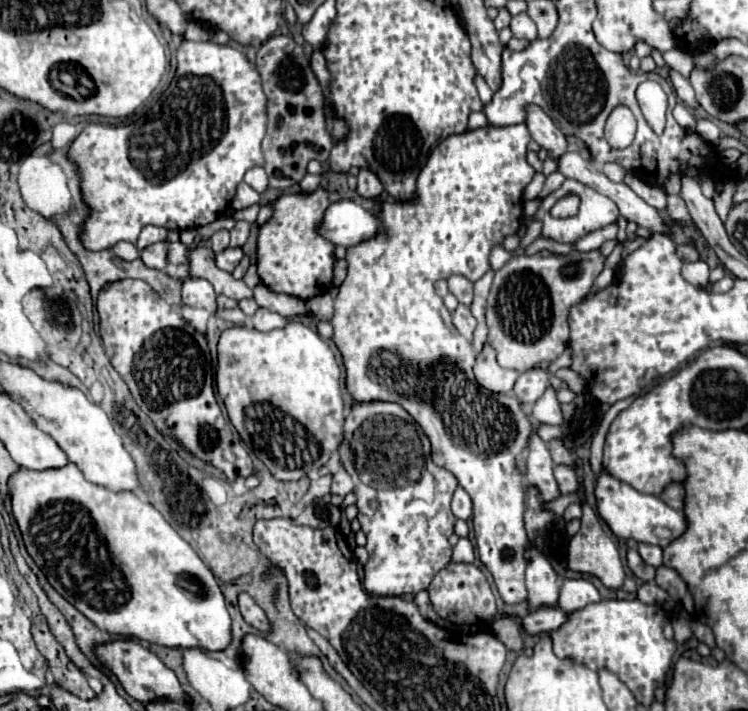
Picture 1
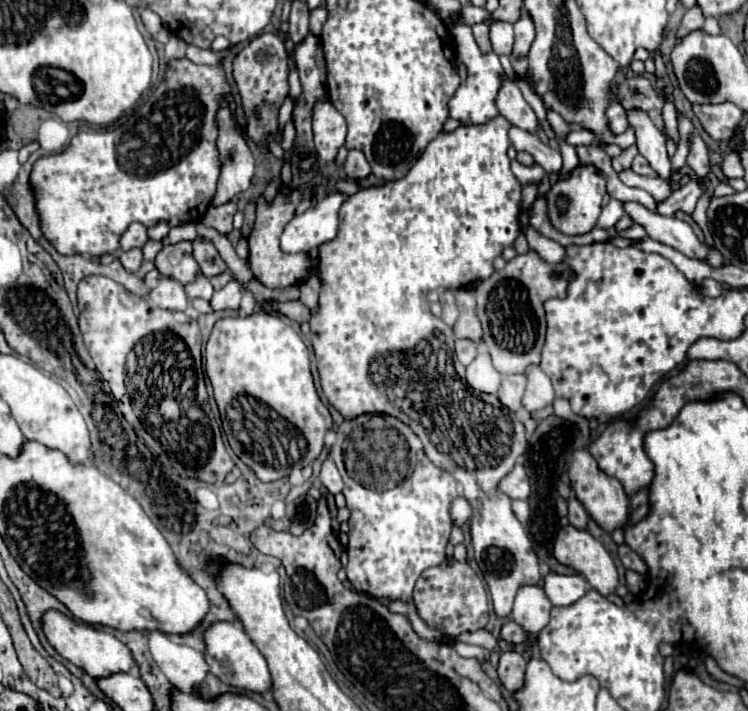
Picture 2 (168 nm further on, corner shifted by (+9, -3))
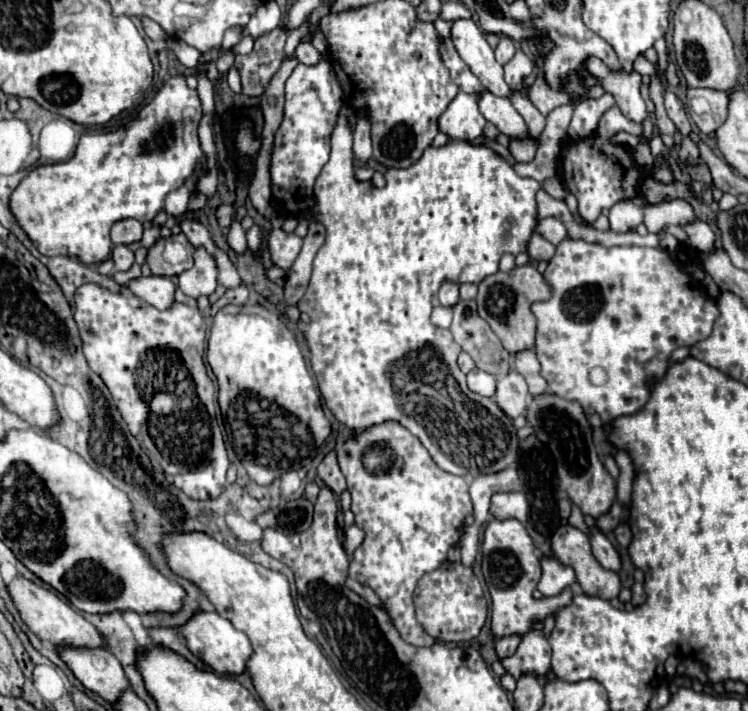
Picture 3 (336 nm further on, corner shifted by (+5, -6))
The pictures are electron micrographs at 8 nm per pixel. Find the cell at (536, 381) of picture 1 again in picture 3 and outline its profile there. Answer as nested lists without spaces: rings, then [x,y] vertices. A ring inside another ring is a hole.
[[[512,370],[508,376],[498,378],[494,398],[496,398],[496,404],[502,408],[502,412],[508,418],[522,416],[526,412],[526,406],[530,400],[526,380],[516,370]]]

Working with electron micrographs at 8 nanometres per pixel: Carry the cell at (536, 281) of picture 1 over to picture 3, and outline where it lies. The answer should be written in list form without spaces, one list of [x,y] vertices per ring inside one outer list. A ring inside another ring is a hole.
[[[526,264],[526,266],[516,266],[512,272],[496,272],[486,276],[478,284],[478,314],[490,324],[492,332],[500,338],[504,348],[508,352],[516,354],[524,348],[534,348],[534,338],[536,338],[536,318],[530,312],[530,306],[540,300],[548,300],[550,288],[542,274]]]

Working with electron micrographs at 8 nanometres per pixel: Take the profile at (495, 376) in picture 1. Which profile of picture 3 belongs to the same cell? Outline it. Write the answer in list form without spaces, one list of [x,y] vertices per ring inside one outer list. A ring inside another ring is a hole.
[[[478,368],[470,370],[466,380],[468,380],[468,388],[480,396],[494,396],[496,392],[496,378],[488,376],[488,372],[480,372]]]

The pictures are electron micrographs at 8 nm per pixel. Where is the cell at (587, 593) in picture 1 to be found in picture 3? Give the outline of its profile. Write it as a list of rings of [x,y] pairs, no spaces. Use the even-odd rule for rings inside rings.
[[[544,556],[540,560],[542,564],[542,578],[538,582],[538,590],[544,596],[556,596],[560,594],[566,586],[572,586],[576,582],[576,574],[570,566],[562,564],[554,556]]]

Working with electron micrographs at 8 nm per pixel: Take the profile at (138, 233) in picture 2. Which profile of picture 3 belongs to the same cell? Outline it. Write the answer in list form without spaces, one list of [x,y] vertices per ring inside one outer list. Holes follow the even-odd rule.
[[[126,218],[126,220],[118,220],[112,230],[110,230],[112,242],[114,244],[130,244],[130,242],[138,242],[142,238],[142,224],[138,220]]]

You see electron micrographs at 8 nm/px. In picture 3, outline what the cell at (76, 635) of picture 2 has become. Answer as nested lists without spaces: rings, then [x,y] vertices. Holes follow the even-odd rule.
[[[16,576],[12,582],[6,584],[8,594],[16,606],[16,610],[20,612],[22,622],[42,640],[46,640],[50,646],[60,646],[60,644],[76,644],[76,646],[86,646],[86,648],[96,648],[96,646],[104,646],[104,638],[100,636],[100,632],[96,632],[96,628],[92,628],[92,624],[88,624],[88,620],[82,618],[80,612],[76,612],[64,598],[60,598],[58,594],[50,592],[48,588],[26,580],[22,576]]]

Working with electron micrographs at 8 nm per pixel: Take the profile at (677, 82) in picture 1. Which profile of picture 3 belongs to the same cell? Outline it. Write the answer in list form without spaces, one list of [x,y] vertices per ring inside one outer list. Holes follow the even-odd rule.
[[[692,222],[684,226],[688,240],[686,244],[692,246],[694,250],[702,252],[702,254],[712,254],[714,252],[714,232],[706,222]]]

